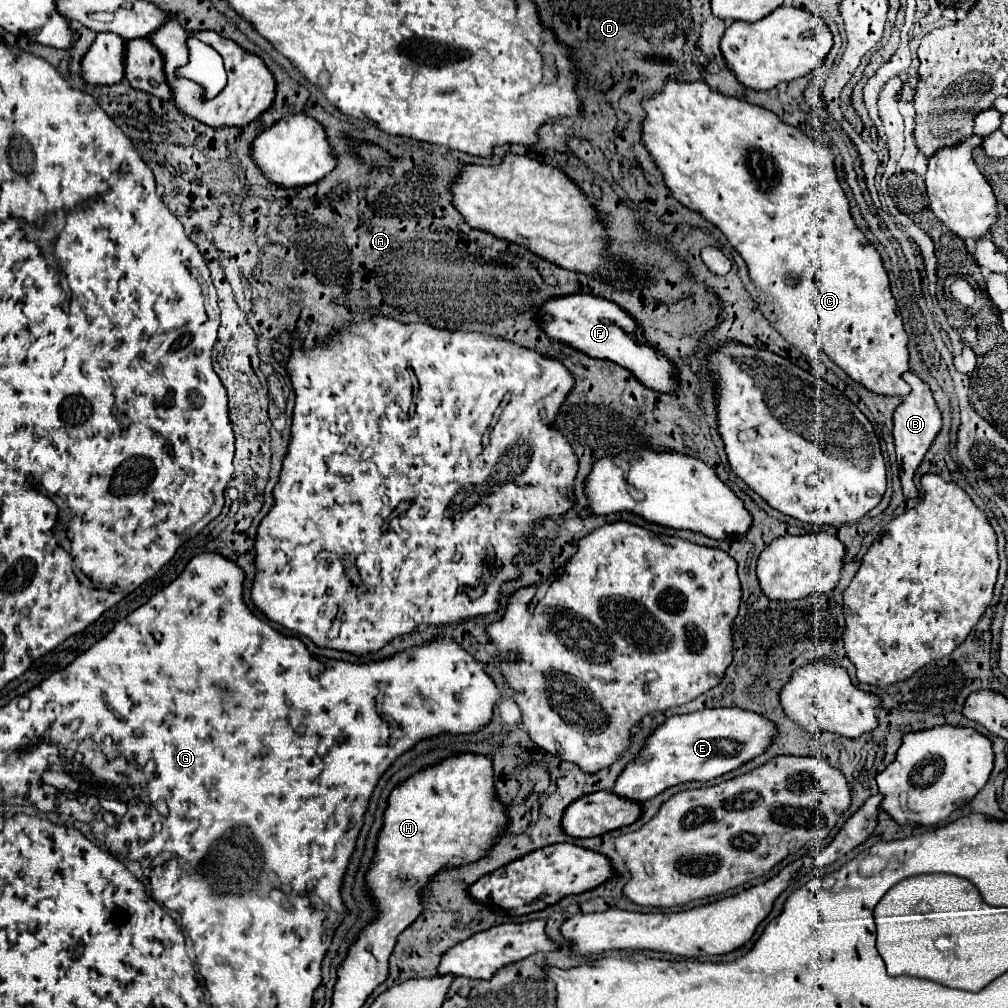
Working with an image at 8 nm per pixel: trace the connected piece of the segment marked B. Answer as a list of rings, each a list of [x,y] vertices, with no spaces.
[[[905,372],[903,380],[911,386],[911,394],[903,400],[903,404],[895,410],[895,416],[893,416],[893,422],[895,422],[895,428],[893,428],[893,438],[895,438],[895,450],[897,450],[897,456],[901,460],[901,484],[903,484],[903,494],[905,498],[917,498],[919,496],[919,490],[913,482],[913,476],[923,460],[923,456],[927,454],[927,450],[931,448],[935,436],[939,434],[941,426],[943,426],[943,420],[941,420],[941,410],[937,406],[937,402],[933,400],[933,394],[929,390],[929,384],[925,384],[917,374],[913,372]]]

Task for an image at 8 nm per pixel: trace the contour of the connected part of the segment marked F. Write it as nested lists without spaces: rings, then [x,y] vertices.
[[[573,294],[563,298],[551,298],[539,310],[539,320],[541,328],[551,338],[585,352],[591,358],[617,362],[619,366],[633,372],[633,376],[637,376],[647,388],[653,388],[655,392],[677,392],[677,366],[659,348],[653,348],[653,344],[649,344],[643,338],[641,324],[637,324],[637,320],[633,320],[621,306],[605,298]]]

